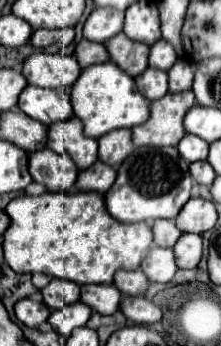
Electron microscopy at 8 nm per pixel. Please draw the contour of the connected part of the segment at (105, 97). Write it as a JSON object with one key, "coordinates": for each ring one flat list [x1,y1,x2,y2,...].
{"coordinates":[[110,61,82,69,82,75,74,83,70,97,72,97,74,115,84,125,84,135,92,139,98,139,114,129,124,129,124,127,132,129,136,125,142,125,150,115,150,107,148,107,150,103,138,93,134,79]]}

